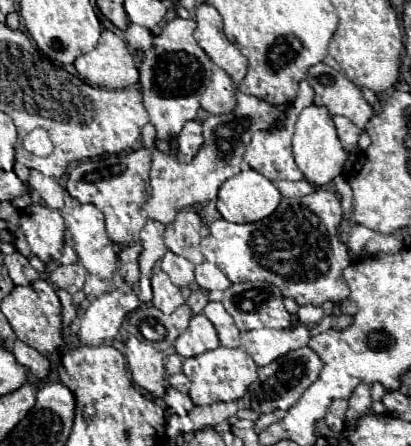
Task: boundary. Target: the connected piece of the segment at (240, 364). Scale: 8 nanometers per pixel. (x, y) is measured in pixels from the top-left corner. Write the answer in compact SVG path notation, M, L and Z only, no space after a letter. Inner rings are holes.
M217 347L213 351L189 357L183 361L183 373L191 381L189 397L195 405L213 405L221 401L235 401L245 395L247 387L257 379L257 365L243 349Z

